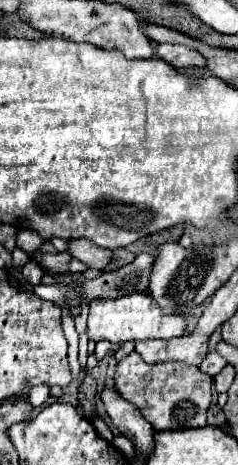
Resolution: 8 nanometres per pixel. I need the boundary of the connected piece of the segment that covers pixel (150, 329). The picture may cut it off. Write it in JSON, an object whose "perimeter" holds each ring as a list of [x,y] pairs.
{"perimeter":[[[134,293],[130,297],[120,297],[118,301],[92,301],[88,315],[88,337],[94,341],[108,339],[116,345],[124,341],[184,337],[188,333],[186,317],[186,313],[164,313],[148,293]]]}

